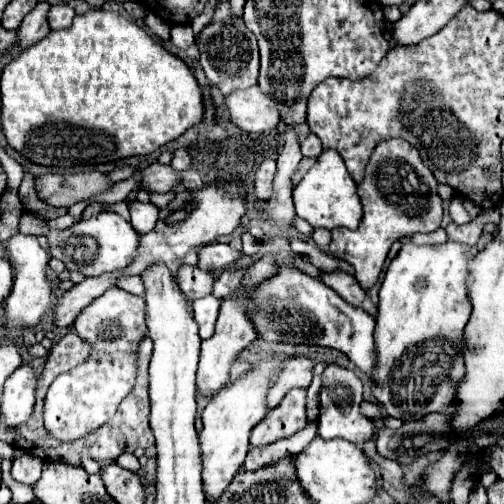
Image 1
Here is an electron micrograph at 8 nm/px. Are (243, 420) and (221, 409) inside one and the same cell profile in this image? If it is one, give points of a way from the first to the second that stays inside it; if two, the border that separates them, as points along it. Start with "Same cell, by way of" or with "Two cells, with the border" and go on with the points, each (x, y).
Same cell, by way of (232, 412)

